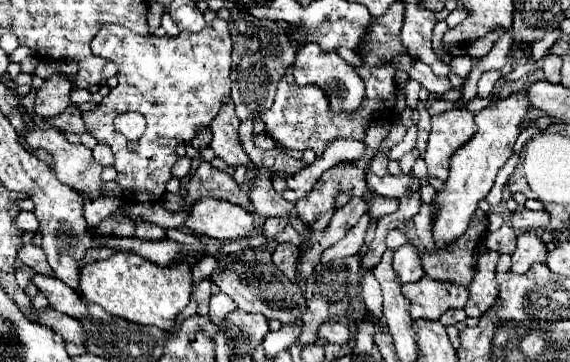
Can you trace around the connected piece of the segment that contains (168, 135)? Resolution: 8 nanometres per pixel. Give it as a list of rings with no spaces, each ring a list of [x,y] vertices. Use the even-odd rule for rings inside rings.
[[[216,18],[212,24],[206,24],[196,34],[180,32],[178,36],[138,36],[122,26],[104,26],[102,32],[96,34],[92,42],[92,52],[96,56],[102,56],[106,60],[112,60],[118,66],[118,86],[110,90],[110,94],[90,112],[82,112],[84,124],[88,132],[96,138],[96,142],[108,144],[114,152],[114,168],[118,176],[114,182],[122,190],[124,200],[132,202],[158,202],[166,194],[166,184],[172,178],[170,168],[178,160],[176,148],[182,142],[190,142],[196,128],[208,128],[210,118],[218,114],[222,108],[222,98],[230,96],[230,54],[232,54],[232,42],[228,24],[220,18]],[[126,112],[140,112],[146,118],[146,132],[138,140],[128,140],[114,128],[114,118],[118,114]]]

